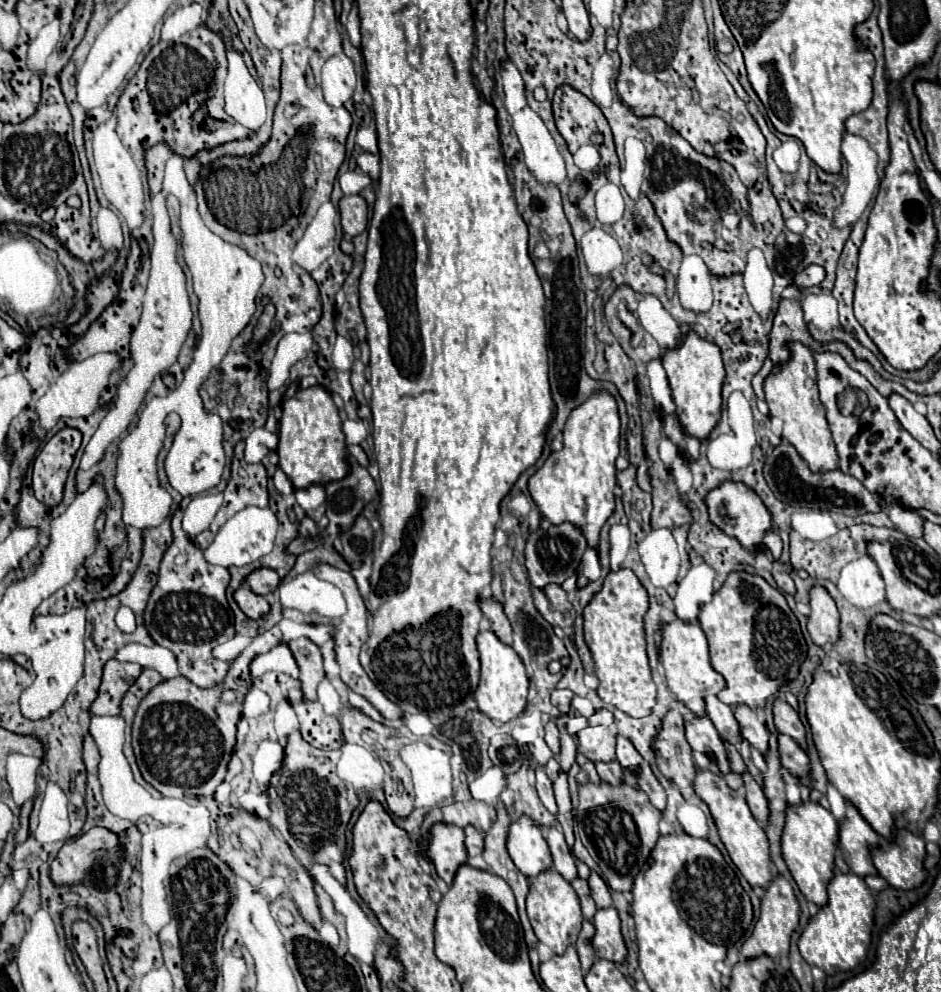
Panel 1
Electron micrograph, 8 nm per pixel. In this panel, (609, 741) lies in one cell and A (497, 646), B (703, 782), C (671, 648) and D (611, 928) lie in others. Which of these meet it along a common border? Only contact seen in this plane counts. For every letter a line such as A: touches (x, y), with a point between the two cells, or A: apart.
A: apart
B: apart
C: apart
D: apart

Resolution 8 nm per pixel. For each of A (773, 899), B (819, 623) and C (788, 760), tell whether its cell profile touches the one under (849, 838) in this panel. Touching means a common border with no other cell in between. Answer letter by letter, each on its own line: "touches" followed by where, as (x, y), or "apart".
A: apart
B: apart
C: apart

